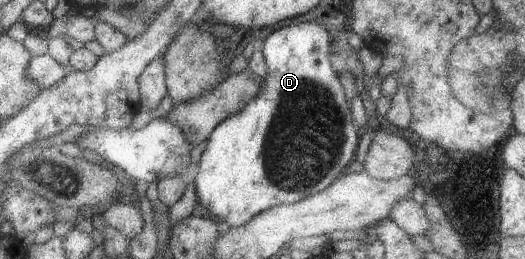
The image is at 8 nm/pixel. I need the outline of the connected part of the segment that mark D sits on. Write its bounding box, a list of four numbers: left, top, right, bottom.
[194,24,357,228]

